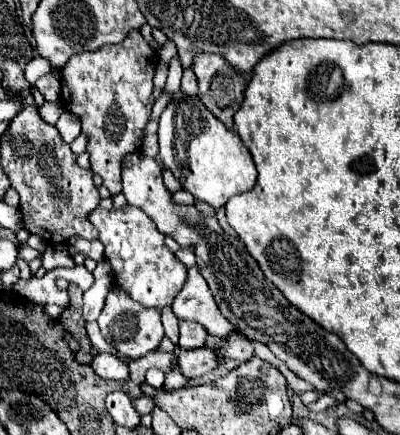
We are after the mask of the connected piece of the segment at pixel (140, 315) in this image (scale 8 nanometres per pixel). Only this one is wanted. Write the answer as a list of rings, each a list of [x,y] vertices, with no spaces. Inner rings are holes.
[[[119,288],[119,298],[111,296],[107,298],[107,304],[99,316],[99,328],[103,338],[125,358],[129,360],[139,360],[143,356],[147,356],[149,352],[157,350],[161,338],[163,338],[163,326],[161,326],[161,318],[159,318],[159,310],[155,308],[143,308],[139,302],[131,300],[129,294],[125,290]],[[129,316],[133,316],[135,320],[131,320]]]

